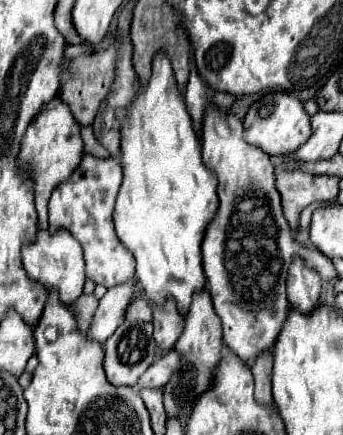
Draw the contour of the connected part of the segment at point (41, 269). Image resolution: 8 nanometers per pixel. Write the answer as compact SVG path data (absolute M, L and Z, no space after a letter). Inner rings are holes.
M37 228L35 238L31 242L23 244L21 254L23 254L23 266L29 274L29 278L43 284L49 290L57 288L61 302L73 304L81 296L83 284L85 284L83 250L79 248L79 242L75 242L75 238L71 238L71 234L67 230L49 232L49 230Z

